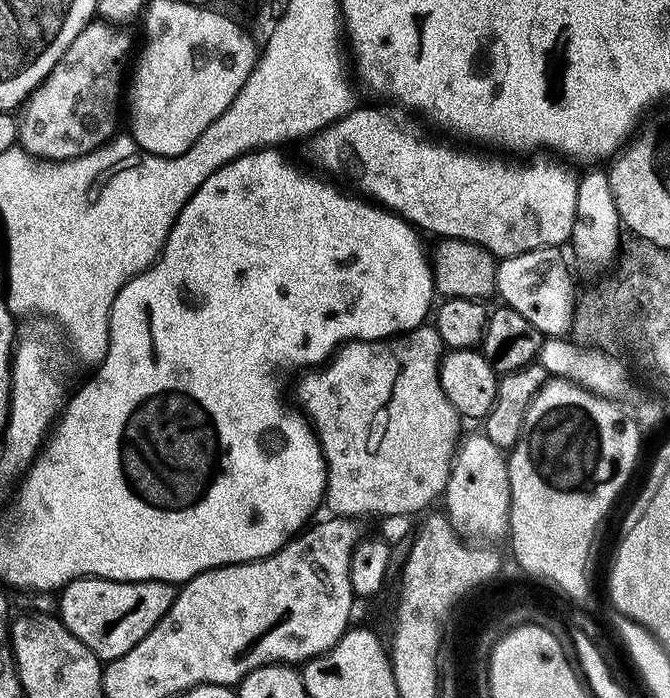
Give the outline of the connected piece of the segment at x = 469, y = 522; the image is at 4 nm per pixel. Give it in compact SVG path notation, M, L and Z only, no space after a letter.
M476 430L473 436L465 435L461 439L456 456L452 459L452 469L448 485L444 487L442 504L445 504L443 507L449 522L465 538L476 542L496 542L492 540L509 535L508 519L512 499L506 452L505 449L494 446L494 442L490 442L483 431Z

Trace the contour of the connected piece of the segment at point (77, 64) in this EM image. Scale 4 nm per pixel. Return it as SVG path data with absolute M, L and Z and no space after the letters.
M115 23L87 24L70 42L66 54L58 58L54 70L24 101L18 116L18 144L29 156L41 162L73 160L117 135L120 87L126 84L124 63L132 48L132 40L123 30Z

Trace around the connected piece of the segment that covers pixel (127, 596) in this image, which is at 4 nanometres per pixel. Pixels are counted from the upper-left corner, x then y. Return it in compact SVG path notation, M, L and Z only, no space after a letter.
M81 578L72 580L64 585L58 596L58 615L64 628L74 634L94 654L101 662L118 659L122 654L126 654L135 644L142 642L150 630L170 610L170 606L176 600L177 585L167 584L161 580L102 580L99 578Z

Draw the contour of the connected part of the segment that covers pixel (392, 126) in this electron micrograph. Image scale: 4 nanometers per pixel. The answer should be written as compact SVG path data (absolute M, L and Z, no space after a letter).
M353 107L347 116L311 137L312 160L321 168L321 173L337 176L332 178L353 193L395 212L421 233L433 232L436 238L474 242L497 258L526 254L526 250L560 248L571 241L576 221L578 176L566 165L559 164L556 161L559 159L536 154L525 159L528 160L525 164L511 164L496 156L479 156L419 132L412 121L415 119L405 109L384 107L388 108Z

